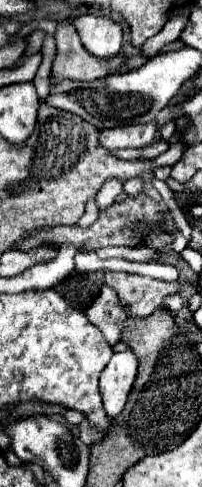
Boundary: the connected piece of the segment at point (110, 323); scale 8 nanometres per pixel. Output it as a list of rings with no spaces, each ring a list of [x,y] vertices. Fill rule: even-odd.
[[[103,284],[99,296],[93,300],[93,304],[85,310],[85,316],[89,318],[89,322],[93,326],[97,326],[103,336],[107,338],[107,342],[113,346],[119,342],[121,330],[123,330],[123,322],[129,320],[127,314],[123,314],[123,308],[119,306],[117,294],[111,286]]]

